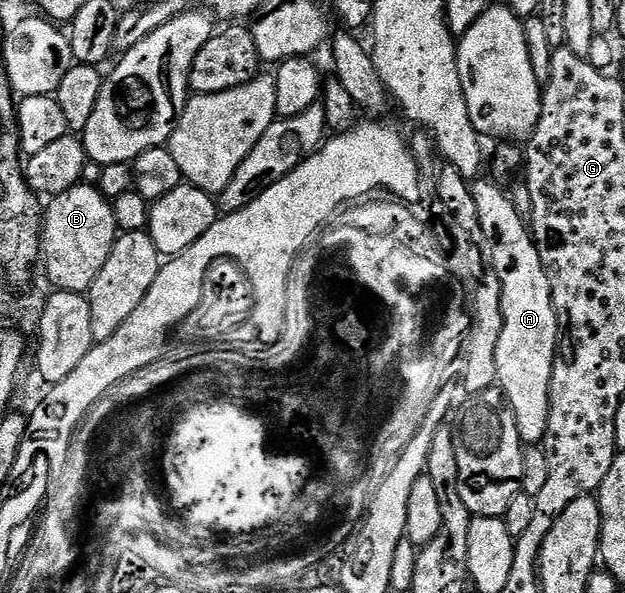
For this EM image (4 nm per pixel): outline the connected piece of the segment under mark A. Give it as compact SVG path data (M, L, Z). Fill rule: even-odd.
M481 178L471 185L471 194L477 206L478 222L484 235L483 247L488 250L487 263L498 274L500 279L500 309L504 311L504 323L500 325L500 337L496 339L496 378L498 387L504 392L515 416L515 425L521 443L526 446L541 443L549 422L550 378L556 357L556 311L552 301L552 291L542 258L532 239L529 225L520 217L516 204L499 188L499 183L491 184L487 178Z

